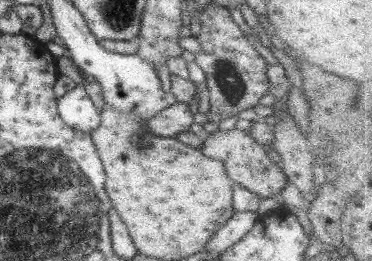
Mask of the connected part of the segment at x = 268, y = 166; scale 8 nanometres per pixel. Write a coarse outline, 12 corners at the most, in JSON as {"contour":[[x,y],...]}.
{"contour":[[216,131],[201,153],[226,165],[235,186],[279,197],[277,159],[246,131]]}

